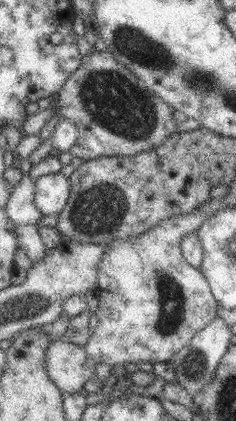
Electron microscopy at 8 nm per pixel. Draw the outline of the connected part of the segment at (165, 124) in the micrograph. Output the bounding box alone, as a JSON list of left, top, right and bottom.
[53,48,178,161]

